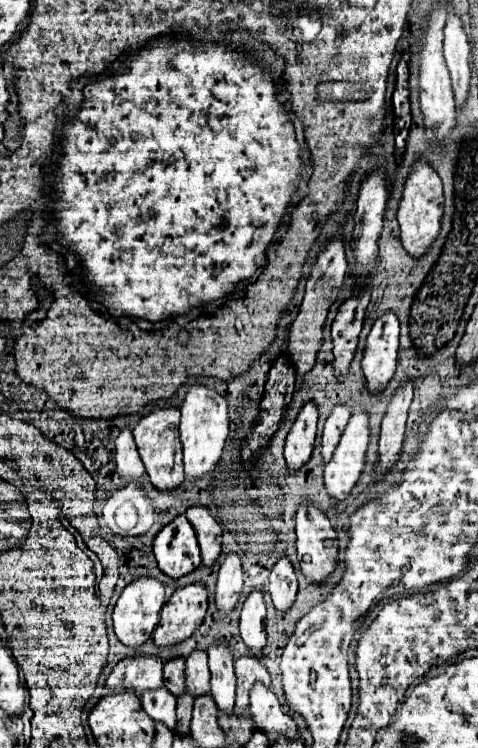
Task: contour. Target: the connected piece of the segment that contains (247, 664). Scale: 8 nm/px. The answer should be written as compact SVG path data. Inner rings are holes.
M242 656L234 662L234 672L236 672L236 706L234 712L240 716L246 706L248 706L248 694L256 682L270 686L270 674L264 668L260 660L254 656Z

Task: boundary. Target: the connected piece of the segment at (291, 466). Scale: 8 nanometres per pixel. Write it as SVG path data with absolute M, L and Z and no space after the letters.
M308 402L300 410L286 438L284 458L286 458L286 466L290 472L300 470L310 460L312 448L314 448L314 436L316 436L316 420L318 420L318 408L316 404Z

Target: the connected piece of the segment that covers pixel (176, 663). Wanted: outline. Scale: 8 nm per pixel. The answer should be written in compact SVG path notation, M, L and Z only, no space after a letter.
M174 658L174 660L170 660L170 662L164 664L164 686L174 696L184 694L184 688L186 688L184 668L186 668L184 660L180 660L180 658Z

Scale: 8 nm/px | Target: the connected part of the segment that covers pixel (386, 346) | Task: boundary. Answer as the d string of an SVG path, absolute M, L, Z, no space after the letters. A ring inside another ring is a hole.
M392 312L380 316L372 326L362 358L366 390L370 394L380 394L396 372L398 334L400 324Z

